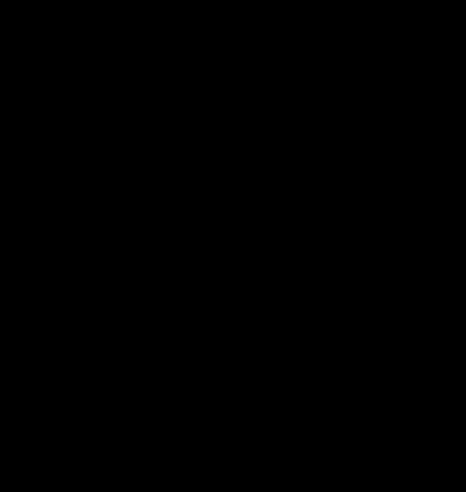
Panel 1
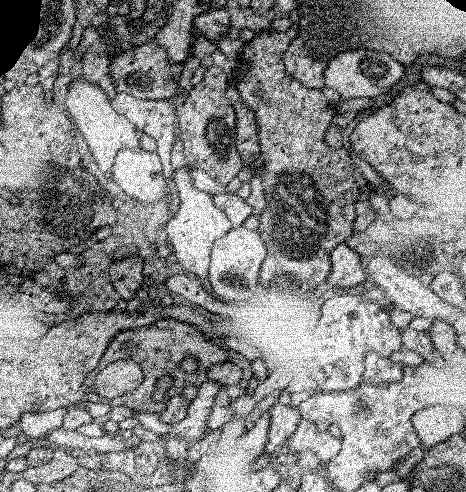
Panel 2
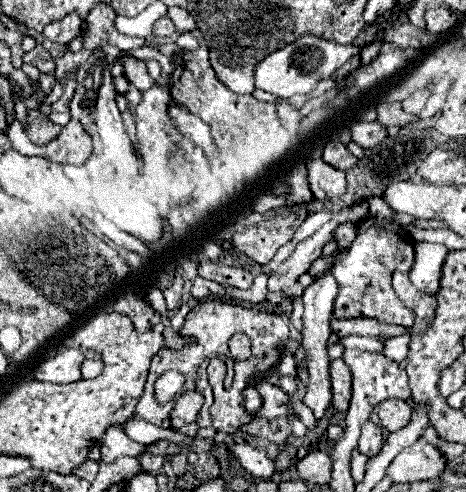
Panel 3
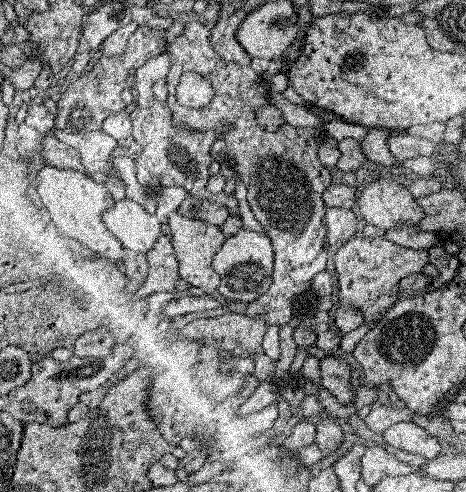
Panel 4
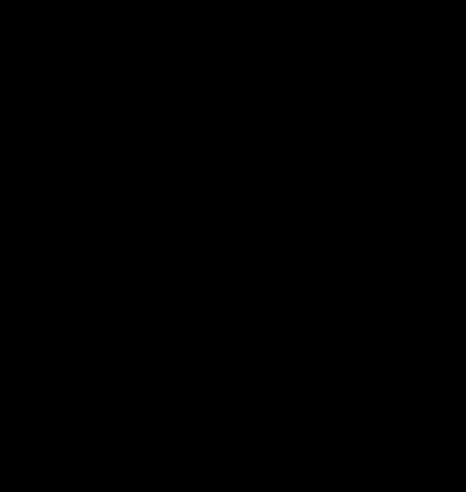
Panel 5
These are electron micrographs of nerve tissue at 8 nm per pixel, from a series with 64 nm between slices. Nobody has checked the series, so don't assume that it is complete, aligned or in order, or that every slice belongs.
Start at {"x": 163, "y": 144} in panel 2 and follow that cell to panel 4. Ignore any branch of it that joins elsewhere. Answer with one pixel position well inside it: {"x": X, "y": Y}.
{"x": 96, "y": 150}

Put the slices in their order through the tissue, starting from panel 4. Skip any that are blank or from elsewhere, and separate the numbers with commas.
4, 2, 3

